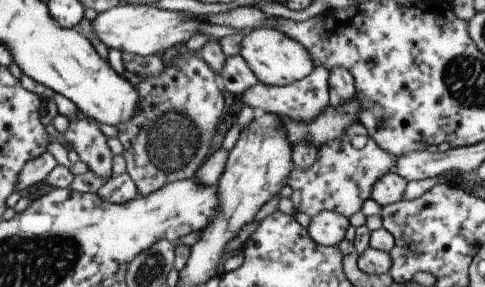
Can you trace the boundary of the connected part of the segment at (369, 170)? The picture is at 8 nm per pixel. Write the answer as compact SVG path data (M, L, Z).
M354 122L346 131L317 149L314 163L306 169L292 167L287 185L292 189L289 197L295 212L311 218L319 211L330 210L349 218L370 198L372 184L385 173L394 169L395 156L380 149L366 133L364 126Z

